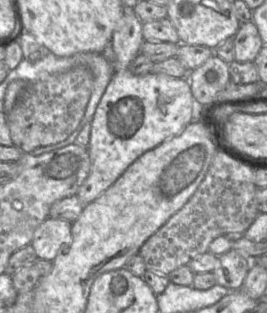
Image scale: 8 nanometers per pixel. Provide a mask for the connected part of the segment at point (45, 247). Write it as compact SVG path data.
M47 218L36 228L30 244L38 259L53 261L61 250L71 244L71 236L71 222Z

